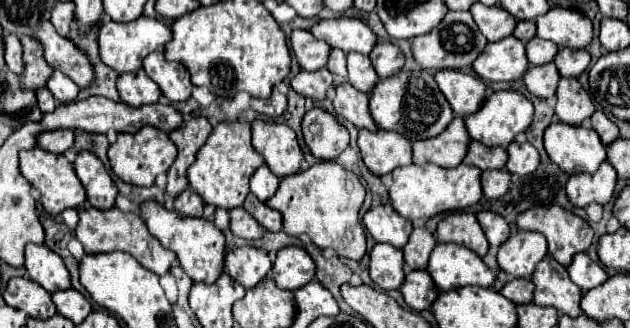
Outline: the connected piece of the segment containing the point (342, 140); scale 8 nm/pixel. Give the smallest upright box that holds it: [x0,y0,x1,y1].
[303,106,349,160]

